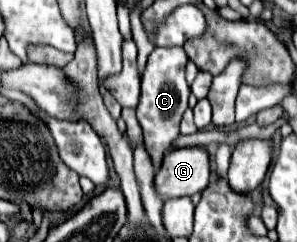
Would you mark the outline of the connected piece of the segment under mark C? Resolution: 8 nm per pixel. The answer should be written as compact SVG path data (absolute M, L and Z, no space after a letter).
M157 47L147 59L147 67L141 77L141 101L137 107L137 119L143 129L145 149L151 157L155 171L159 171L163 155L173 147L179 137L179 123L187 109L187 99L191 89L185 81L185 63L187 55L183 47Z

